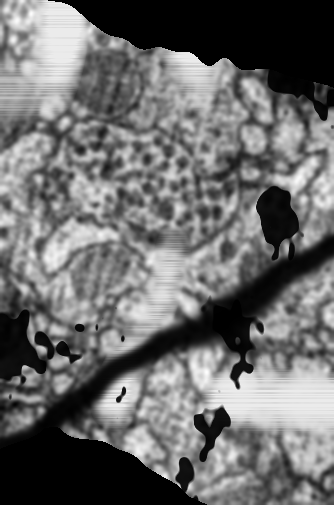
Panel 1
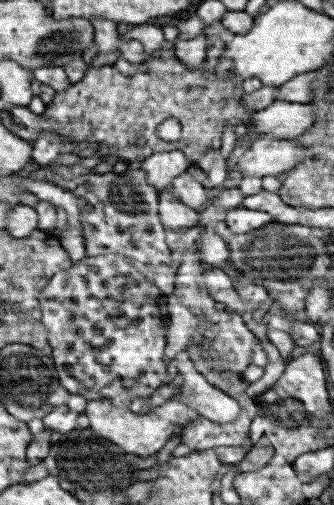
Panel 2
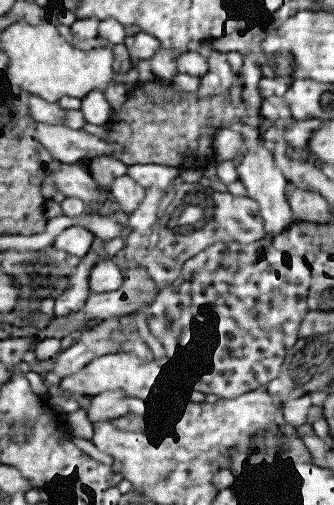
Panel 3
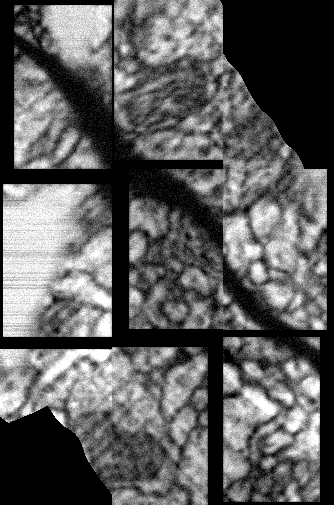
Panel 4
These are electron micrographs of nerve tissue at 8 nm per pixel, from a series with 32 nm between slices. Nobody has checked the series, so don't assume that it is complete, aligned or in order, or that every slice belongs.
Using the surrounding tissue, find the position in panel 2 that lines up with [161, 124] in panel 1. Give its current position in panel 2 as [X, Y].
[38, 314]

